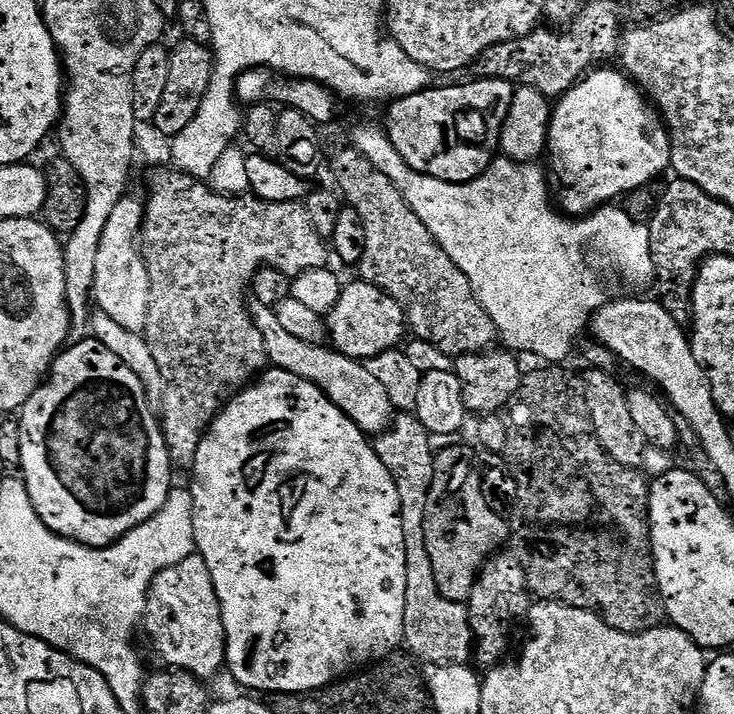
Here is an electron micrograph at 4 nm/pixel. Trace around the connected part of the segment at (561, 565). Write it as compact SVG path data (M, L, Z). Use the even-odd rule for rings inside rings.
M564 366L541 368L544 368L541 372L532 372L529 376L527 373L521 379L520 389L512 395L512 400L507 406L508 441L503 453L512 479L516 482L516 499L510 513L510 548L515 552L518 562L522 562L528 591L540 602L565 604L571 608L586 610L598 617L606 626L619 632L645 632L651 628L659 628L665 623L666 617L664 603L660 597L660 587L656 581L656 563L652 557L652 529L648 527L649 481L637 469L627 468L614 462L614 458L610 458L610 454L606 454L606 450L598 442L588 417L588 403L584 397L584 385L581 377L567 372Z

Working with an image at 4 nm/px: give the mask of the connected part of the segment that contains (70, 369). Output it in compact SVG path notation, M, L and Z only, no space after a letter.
M95 338L87 339L81 344L74 345L73 348L68 346L61 351L44 383L40 385L40 389L20 409L18 419L22 434L22 462L19 471L22 473L26 490L30 494L30 502L34 502L34 510L38 514L38 518L42 518L42 522L51 532L67 540L84 544L87 548L109 548L115 540L121 540L127 532L134 530L151 516L156 516L158 510L164 508L164 503L168 500L168 493L174 487L174 481L172 481L174 469L164 441L161 421L158 419L157 413L152 412L146 390L143 388L142 382L138 380L138 375L134 374L130 367L118 358L118 355L110 354L110 350L106 350L106 346L102 346L102 342L98 342Z

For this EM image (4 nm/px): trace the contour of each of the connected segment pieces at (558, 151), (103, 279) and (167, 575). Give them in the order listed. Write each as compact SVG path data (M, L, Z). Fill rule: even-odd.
M612 66L597 67L589 72L588 75L582 77L569 92L565 92L563 96L559 97L555 101L552 117L548 123L548 147L546 149L546 161L548 160L548 164L546 163L546 168L555 183L557 180L558 183L564 184L564 189L560 192L561 205L559 204L559 207L561 209L564 207L568 211L567 215L572 218L586 216L589 212L596 211L597 208L615 201L612 200L615 196L624 196L627 192L634 191L635 188L646 187L655 176L662 175L664 171L667 173L672 162L672 147L670 146L668 129L664 127L664 121L660 113L656 111L648 97L636 87L635 83L623 71L617 70L615 67L613 67L614 69L608 67Z
M125 194L114 206L102 243L98 245L98 259L94 266L94 304L99 311L110 314L118 326L131 332L143 333L146 318L150 318L150 278L142 251L145 201L133 194Z
M190 555L153 578L144 618L143 631L152 632L152 644L169 669L189 672L205 682L222 672L226 664L222 610L203 556Z

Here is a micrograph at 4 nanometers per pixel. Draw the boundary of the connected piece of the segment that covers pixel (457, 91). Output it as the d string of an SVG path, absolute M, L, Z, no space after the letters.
M472 78L469 81L469 84L452 84L449 88L429 86L423 92L401 96L387 105L386 131L390 142L394 142L394 150L398 150L398 154L402 154L402 158L414 170L435 180L465 184L478 178L492 165L500 147L500 131L510 110L514 86L505 80Z

